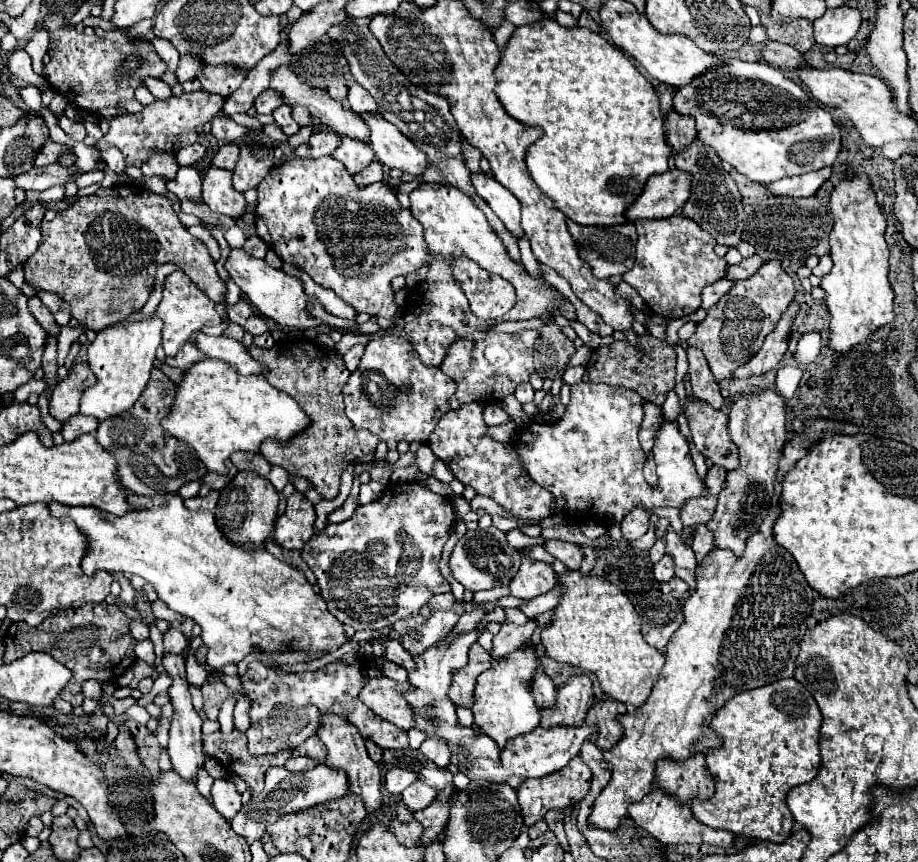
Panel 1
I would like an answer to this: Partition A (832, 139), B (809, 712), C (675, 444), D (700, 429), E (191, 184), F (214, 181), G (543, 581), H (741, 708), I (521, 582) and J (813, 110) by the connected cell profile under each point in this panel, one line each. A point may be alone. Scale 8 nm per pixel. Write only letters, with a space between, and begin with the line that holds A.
A J
B H
C
D
E
F
G I

